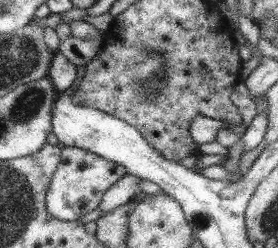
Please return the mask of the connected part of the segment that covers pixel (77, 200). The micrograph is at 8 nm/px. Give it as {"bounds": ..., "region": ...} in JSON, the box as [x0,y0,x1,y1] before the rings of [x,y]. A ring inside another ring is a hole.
{"bounds":[46,146,126,223],"region":[[[65,146],[61,149],[61,163],[53,173],[49,195],[46,196],[49,213],[53,214],[55,220],[63,220],[67,223],[80,220],[80,217],[99,207],[105,191],[120,181],[126,173],[125,167],[113,161],[106,161],[95,153],[79,147]]]}

